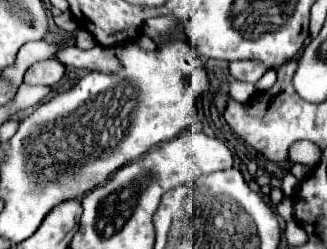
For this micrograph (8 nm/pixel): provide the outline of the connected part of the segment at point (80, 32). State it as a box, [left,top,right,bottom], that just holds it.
[75,29,97,49]

